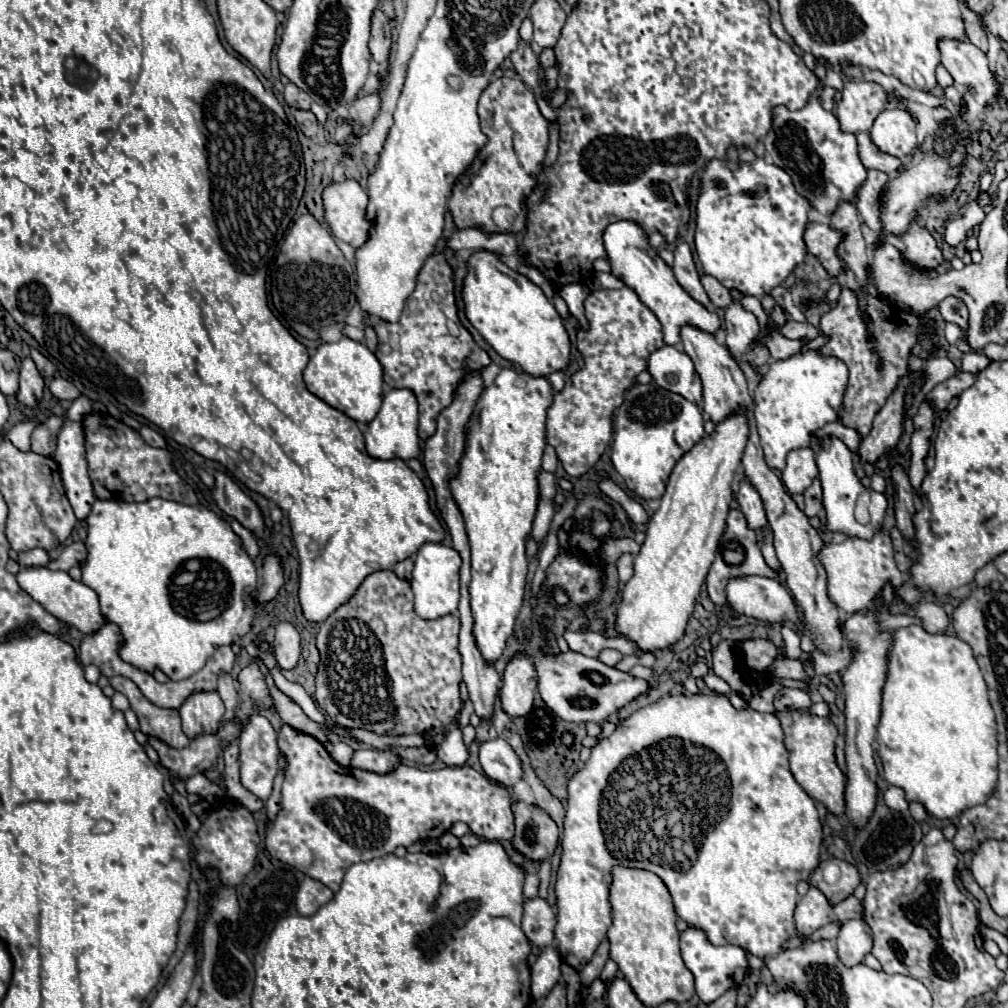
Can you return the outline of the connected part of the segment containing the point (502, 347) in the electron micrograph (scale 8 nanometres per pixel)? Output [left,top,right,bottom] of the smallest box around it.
[462,250,570,376]

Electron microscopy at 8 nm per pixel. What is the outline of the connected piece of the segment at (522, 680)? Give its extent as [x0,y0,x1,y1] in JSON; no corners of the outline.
[502,652,538,716]

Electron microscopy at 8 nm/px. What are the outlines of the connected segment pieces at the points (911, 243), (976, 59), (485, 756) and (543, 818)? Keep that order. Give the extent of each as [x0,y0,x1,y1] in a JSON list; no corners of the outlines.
[[900,224,942,268],[940,40,998,104],[480,738,524,788],[512,802,558,862]]

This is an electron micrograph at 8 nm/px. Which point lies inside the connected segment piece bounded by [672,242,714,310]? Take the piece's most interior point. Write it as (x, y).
(684, 270)

